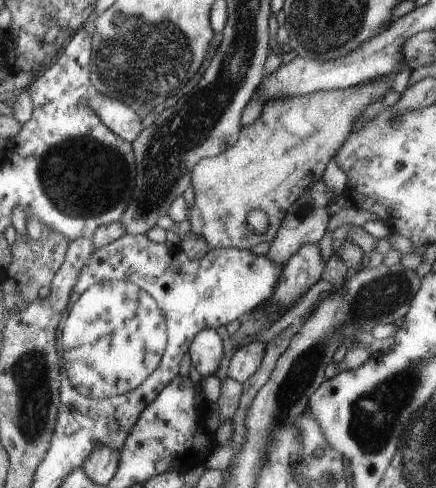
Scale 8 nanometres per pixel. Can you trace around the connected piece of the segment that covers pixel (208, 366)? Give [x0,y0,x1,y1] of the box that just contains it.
[190,329,221,378]

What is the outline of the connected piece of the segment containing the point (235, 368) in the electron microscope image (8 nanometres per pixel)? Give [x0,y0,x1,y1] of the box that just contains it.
[226,341,265,382]

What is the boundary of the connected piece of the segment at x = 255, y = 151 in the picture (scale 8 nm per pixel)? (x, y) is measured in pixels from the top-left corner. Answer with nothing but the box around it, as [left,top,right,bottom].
[186,76,391,249]

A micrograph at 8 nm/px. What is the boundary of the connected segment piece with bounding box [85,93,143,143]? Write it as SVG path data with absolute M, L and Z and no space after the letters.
M97 93L85 99L87 108L91 108L99 120L125 142L132 143L142 132L140 121L142 116L135 114L135 110L125 108L125 103Z

